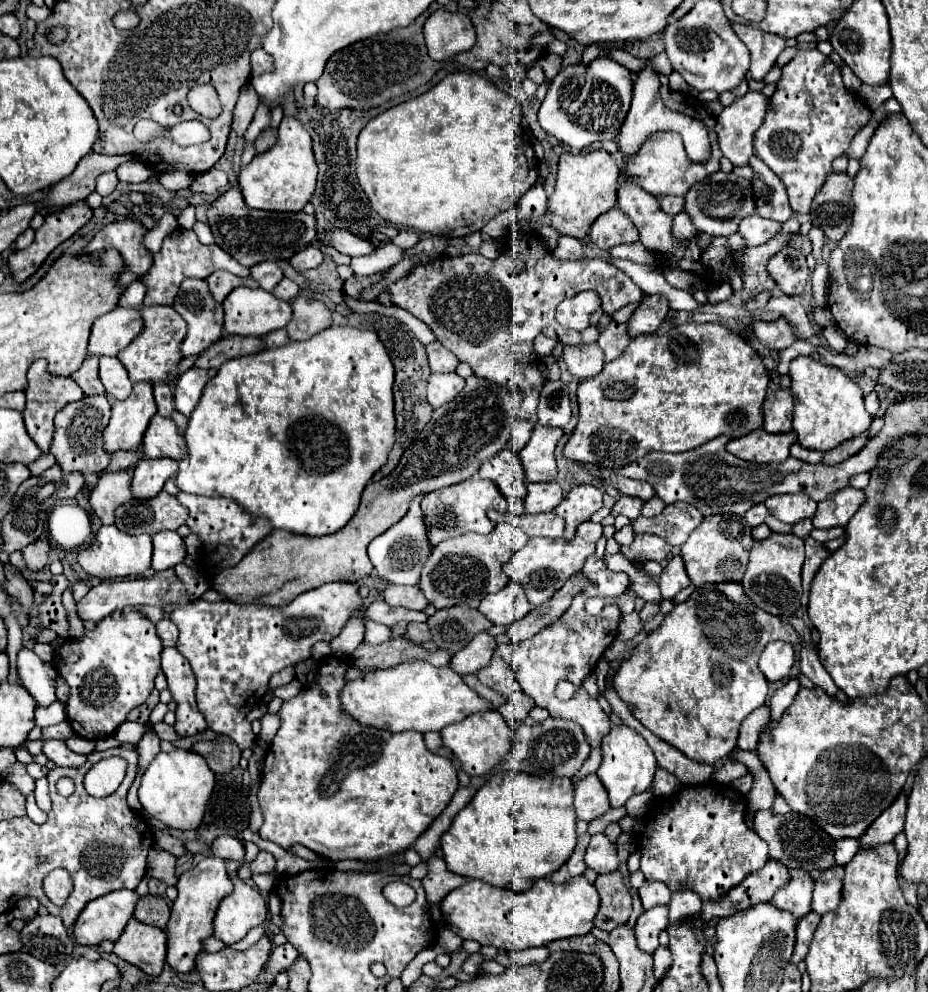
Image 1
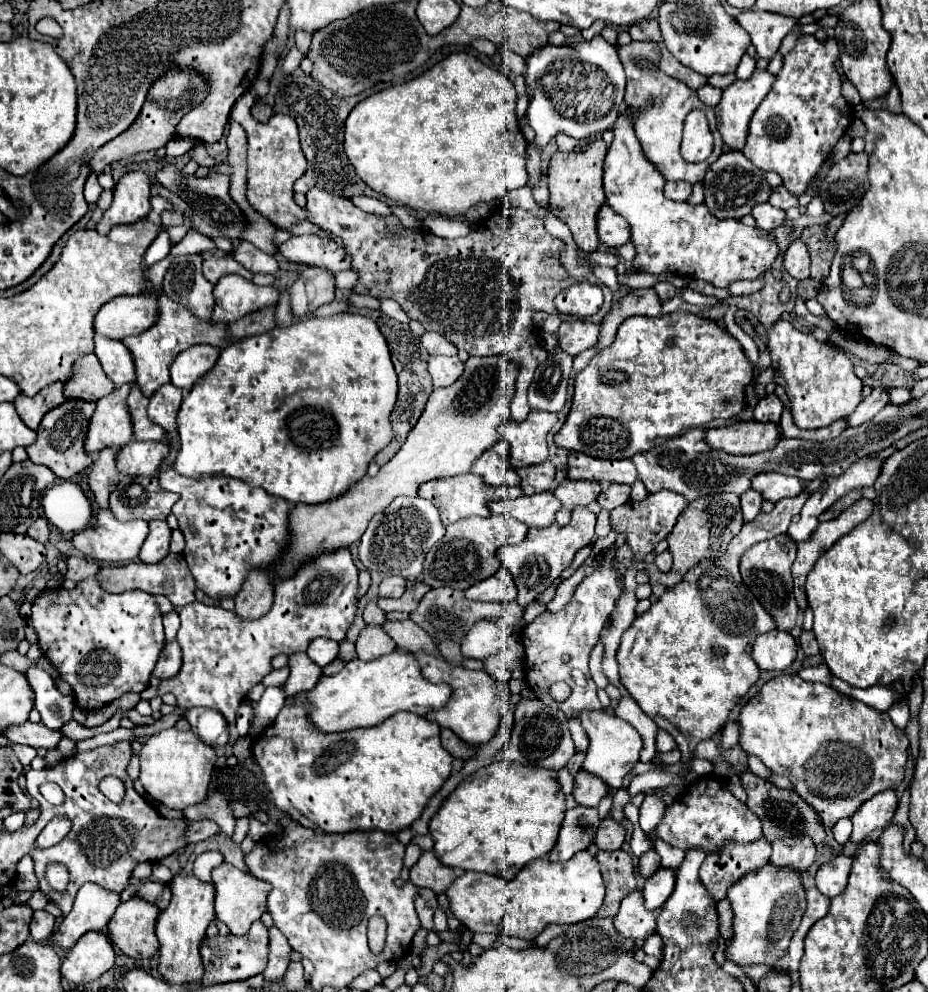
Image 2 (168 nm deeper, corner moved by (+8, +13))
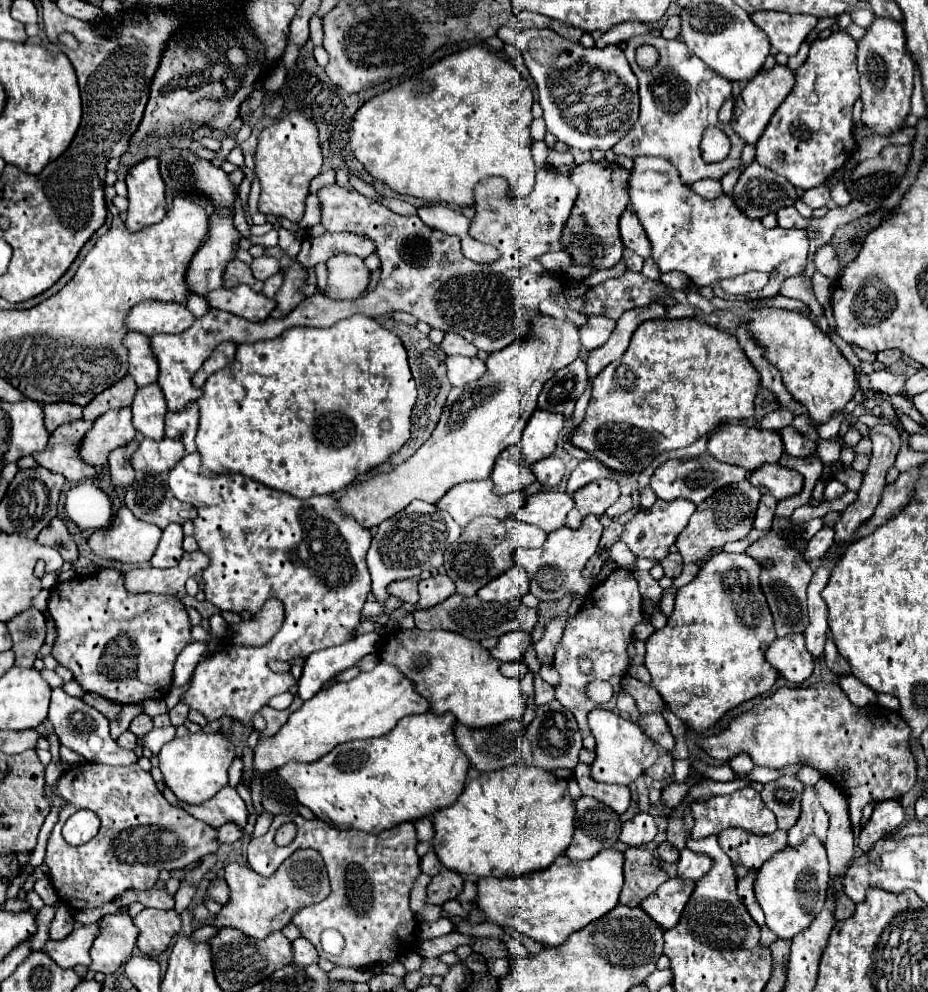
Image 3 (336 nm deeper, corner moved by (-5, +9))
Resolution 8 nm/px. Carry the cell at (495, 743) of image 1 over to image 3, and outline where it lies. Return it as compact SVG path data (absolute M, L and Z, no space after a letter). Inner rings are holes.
M397 631L395 635L383 637L381 647L379 647L379 657L381 661L397 665L417 687L417 691L431 701L431 711L437 715L443 713L453 713L459 723L471 729L483 729L483 727L493 727L501 725L509 719L521 719L525 713L525 701L527 695L521 689L521 683L517 679L509 679L499 673L499 661L491 659L489 651L483 649L479 643L463 639L451 631ZM427 659L423 667L417 667L417 661Z

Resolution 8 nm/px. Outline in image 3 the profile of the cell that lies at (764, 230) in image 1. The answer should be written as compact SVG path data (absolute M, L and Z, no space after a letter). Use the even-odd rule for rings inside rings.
M783 207L777 211L777 223L783 229L805 229L809 221L803 219L795 207Z

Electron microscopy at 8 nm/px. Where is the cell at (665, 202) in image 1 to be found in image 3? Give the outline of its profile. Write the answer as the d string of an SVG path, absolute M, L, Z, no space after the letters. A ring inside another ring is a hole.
M705 179L705 181L697 181L693 185L689 185L693 193L705 197L705 199L715 199L721 195L721 185L719 181L711 181L711 179Z

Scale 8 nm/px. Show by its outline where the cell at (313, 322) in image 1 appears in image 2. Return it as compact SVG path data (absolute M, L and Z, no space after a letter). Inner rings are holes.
M306 267L300 273L298 281L290 287L290 295L294 317L312 315L312 311L316 311L320 305L334 301L334 273L320 267Z

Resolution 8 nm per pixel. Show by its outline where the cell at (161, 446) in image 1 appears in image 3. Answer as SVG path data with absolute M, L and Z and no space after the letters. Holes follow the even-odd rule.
M157 383L137 389L131 409L133 409L133 425L143 437L155 441L165 437L163 423L165 423L167 407L165 407L165 397L161 393L161 387Z

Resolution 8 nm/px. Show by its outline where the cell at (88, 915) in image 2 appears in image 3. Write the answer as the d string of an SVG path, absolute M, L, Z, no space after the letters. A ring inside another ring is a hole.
M99 921L91 925L79 925L75 927L65 939L61 941L47 941L45 951L51 955L51 959L61 967L75 967L75 965L89 965L89 949L99 935Z

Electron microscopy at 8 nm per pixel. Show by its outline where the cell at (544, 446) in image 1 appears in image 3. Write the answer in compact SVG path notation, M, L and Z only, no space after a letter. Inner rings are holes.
M537 409L535 415L531 415L523 435L521 435L521 447L523 447L523 463L531 467L533 463L551 457L557 447L559 433L565 427L565 417L559 413L547 413L543 409Z

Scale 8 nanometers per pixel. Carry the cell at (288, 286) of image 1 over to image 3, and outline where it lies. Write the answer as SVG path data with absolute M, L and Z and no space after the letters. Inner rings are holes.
M275 273L275 275L271 275L269 279L265 279L265 287L263 287L263 293L267 295L267 297L275 297L275 293L281 289L281 285L283 285L283 273Z

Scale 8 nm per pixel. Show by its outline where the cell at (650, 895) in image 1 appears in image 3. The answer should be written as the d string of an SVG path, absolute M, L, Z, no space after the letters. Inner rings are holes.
M669 841L661 843L661 845L657 847L657 851L659 851L659 857L661 857L665 863L677 863L677 861L679 861L679 851L677 851L677 847L671 845Z

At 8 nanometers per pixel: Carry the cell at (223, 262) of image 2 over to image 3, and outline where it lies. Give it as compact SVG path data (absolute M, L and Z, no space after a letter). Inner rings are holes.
M231 259L231 263L225 269L223 281L225 281L225 287L227 289L231 289L235 285L241 285L241 283L249 285L253 291L261 291L263 289L263 281L255 279L253 273L251 273L251 269L249 269L249 265L241 263L239 259Z

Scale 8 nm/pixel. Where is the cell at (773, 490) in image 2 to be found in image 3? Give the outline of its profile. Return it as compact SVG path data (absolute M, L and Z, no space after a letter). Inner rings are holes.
M767 465L759 471L751 473L749 479L755 487L763 489L765 493L771 493L775 499L787 499L803 489L803 477L795 469L787 469L783 465Z

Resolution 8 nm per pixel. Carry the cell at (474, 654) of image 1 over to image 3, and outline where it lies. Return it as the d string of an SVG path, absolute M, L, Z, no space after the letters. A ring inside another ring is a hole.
M511 631L507 635L501 635L497 645L489 651L489 655L501 663L507 661L521 661L523 659L523 651L529 643L529 635L523 631Z

